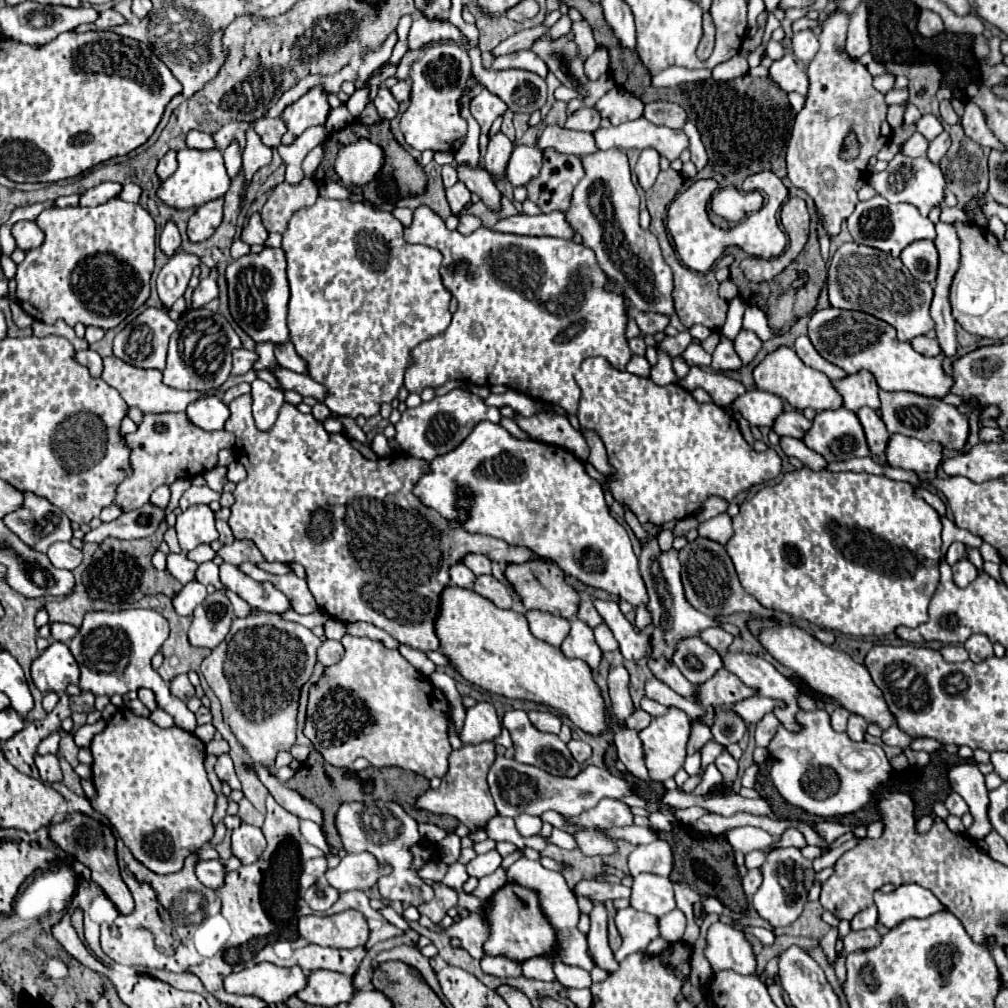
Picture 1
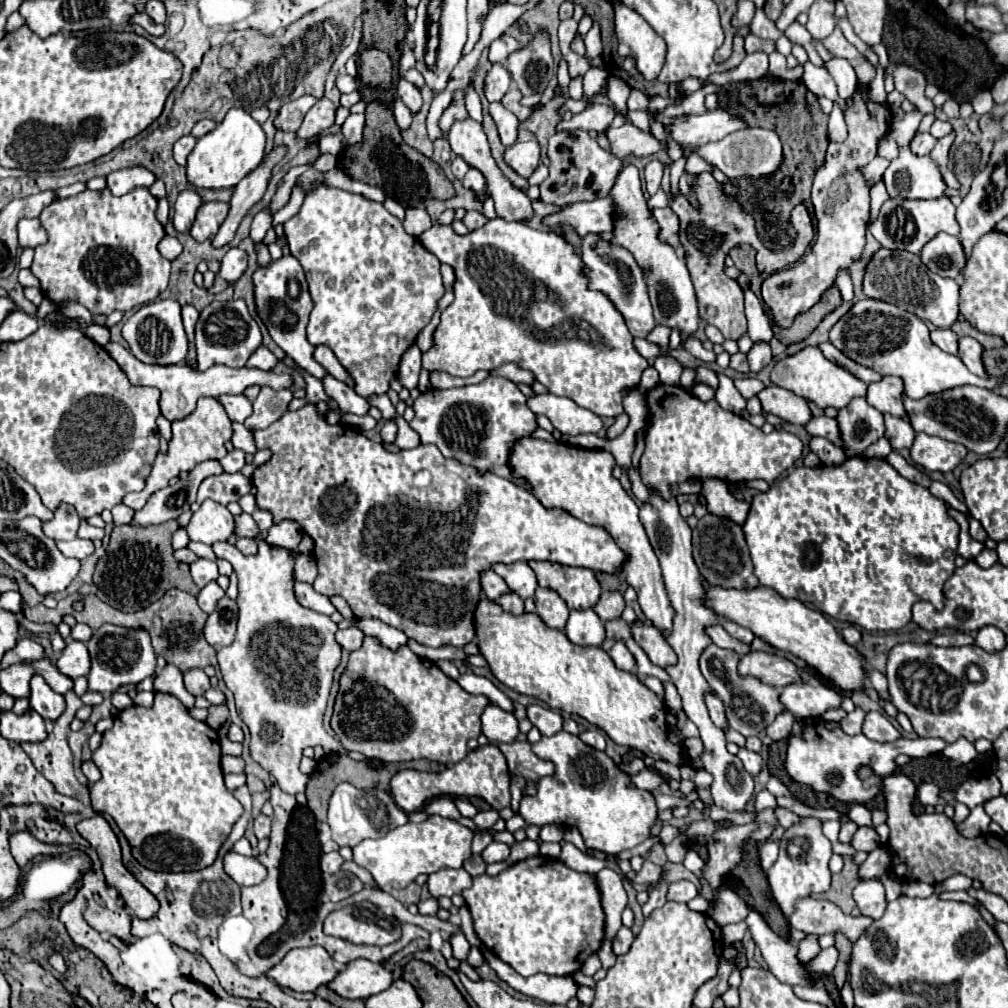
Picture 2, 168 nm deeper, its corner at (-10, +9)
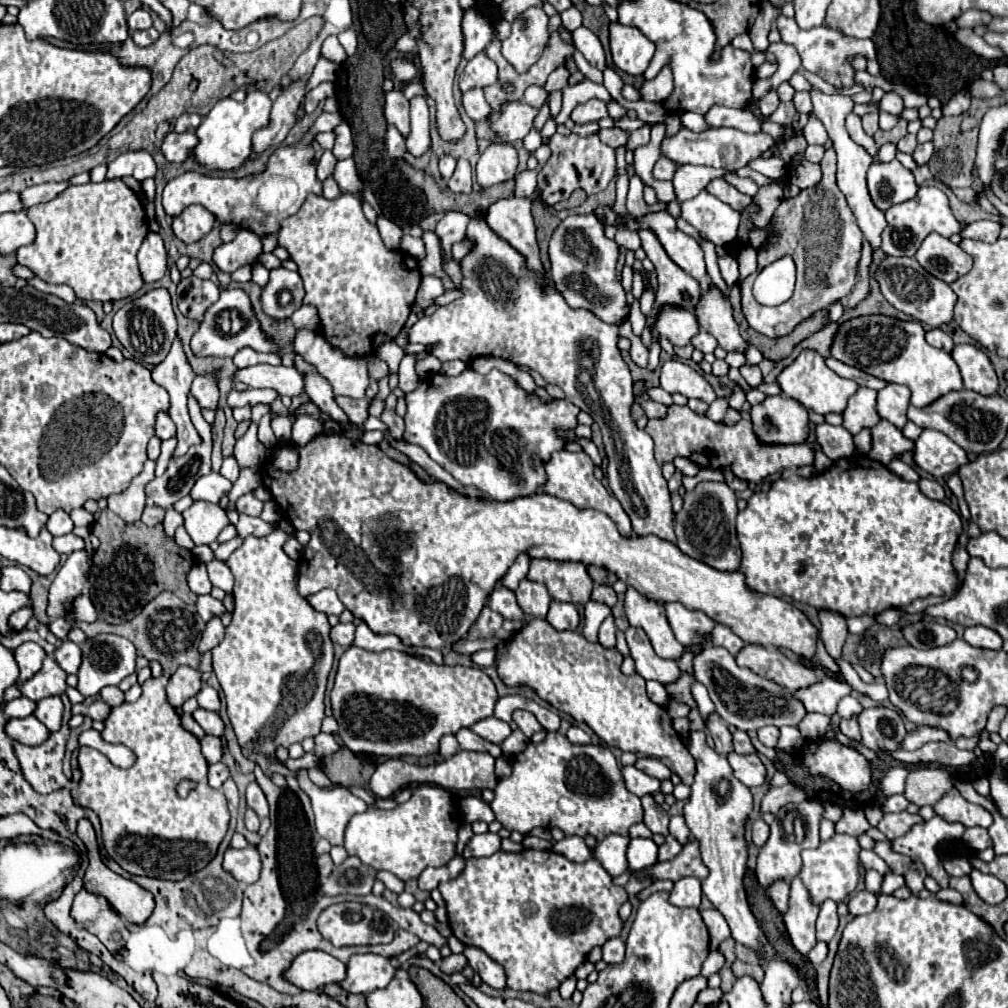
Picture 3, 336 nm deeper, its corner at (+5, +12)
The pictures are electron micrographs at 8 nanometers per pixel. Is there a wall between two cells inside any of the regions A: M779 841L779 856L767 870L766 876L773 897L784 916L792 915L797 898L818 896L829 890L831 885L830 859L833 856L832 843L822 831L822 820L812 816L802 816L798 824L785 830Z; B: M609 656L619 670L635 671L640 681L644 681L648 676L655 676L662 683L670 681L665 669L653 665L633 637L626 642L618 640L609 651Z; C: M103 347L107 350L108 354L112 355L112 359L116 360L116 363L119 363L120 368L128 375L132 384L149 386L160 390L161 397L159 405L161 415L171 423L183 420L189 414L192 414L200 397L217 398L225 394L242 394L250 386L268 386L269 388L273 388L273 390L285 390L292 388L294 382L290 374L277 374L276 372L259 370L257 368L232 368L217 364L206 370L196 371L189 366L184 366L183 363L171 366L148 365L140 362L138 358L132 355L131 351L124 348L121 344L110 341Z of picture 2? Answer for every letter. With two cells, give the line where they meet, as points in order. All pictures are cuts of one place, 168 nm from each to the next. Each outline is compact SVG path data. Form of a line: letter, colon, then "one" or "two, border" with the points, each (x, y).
A: one
B: two, border (625, 642), (627, 649), (635, 659), (635, 670)
C: one

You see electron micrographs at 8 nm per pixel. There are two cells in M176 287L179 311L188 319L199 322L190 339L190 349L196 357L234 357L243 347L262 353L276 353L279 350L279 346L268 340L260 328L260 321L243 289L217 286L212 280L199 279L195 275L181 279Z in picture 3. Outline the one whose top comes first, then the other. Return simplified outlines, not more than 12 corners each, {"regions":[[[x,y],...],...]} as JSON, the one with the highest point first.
{"regions":[[[195,275],[177,287],[179,311],[200,322],[221,286]],[[221,287],[190,339],[196,357],[276,353],[239,287]]]}

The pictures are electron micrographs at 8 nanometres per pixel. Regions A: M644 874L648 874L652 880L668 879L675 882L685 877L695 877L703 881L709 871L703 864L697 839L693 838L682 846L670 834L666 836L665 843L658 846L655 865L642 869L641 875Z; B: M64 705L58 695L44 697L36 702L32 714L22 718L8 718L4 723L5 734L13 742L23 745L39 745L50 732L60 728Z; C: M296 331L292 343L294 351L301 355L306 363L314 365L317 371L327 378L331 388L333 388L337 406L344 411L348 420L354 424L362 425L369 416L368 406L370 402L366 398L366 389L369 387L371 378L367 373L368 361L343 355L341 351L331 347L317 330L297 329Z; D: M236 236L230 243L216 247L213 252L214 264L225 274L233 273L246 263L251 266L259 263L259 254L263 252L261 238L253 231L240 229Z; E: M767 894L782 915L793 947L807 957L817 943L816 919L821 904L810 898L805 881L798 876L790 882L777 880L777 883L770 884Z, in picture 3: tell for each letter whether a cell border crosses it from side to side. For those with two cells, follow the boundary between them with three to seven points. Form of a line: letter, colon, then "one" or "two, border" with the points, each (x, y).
A: two, border (682, 846), (673, 858), (657, 862)
B: two, border (31, 714), (41, 722), (50, 731)
C: two, border (334, 396), (341, 394), (357, 399), (365, 398)
D: one
E: two, border (790, 882), (788, 908), (782, 916)

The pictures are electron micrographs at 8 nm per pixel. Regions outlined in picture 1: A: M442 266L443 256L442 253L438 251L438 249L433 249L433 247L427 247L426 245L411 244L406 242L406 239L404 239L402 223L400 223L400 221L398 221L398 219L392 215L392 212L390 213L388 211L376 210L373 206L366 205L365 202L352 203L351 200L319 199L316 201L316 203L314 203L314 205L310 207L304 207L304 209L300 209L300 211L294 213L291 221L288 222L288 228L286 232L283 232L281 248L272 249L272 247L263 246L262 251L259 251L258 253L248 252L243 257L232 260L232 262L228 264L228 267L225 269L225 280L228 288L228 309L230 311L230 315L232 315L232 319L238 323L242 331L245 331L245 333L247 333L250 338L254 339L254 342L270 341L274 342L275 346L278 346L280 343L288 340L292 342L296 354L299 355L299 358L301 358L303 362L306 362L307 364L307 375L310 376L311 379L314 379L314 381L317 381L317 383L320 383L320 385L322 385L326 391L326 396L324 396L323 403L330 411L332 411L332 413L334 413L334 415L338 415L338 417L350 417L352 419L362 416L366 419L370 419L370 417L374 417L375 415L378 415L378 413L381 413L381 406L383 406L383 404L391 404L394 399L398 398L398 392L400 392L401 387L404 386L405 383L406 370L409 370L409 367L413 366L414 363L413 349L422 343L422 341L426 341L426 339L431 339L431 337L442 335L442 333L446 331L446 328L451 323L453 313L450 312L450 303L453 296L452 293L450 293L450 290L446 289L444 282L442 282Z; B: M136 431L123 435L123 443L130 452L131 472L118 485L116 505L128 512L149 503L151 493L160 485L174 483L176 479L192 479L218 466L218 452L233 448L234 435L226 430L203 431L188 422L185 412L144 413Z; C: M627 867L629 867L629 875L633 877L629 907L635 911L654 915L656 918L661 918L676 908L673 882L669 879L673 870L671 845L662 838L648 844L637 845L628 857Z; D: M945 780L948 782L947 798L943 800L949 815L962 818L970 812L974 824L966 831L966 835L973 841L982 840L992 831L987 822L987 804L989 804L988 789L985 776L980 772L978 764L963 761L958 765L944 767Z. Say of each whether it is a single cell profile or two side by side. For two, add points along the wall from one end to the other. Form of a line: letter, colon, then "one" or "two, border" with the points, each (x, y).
A: two, border (281, 247), (286, 259), (289, 290), (286, 304), (289, 340)
B: one
C: two, border (633, 877), (642, 872), (651, 872), (668, 878)
D: two, border (950, 791), (954, 791), (966, 803), (969, 811)

